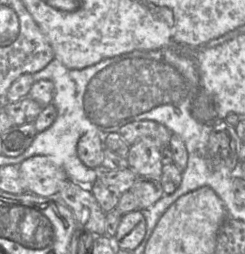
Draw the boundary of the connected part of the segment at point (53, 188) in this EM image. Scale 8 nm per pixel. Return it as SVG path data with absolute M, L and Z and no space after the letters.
M42 155L22 161L18 168L26 192L38 196L56 196L69 179L62 168Z

